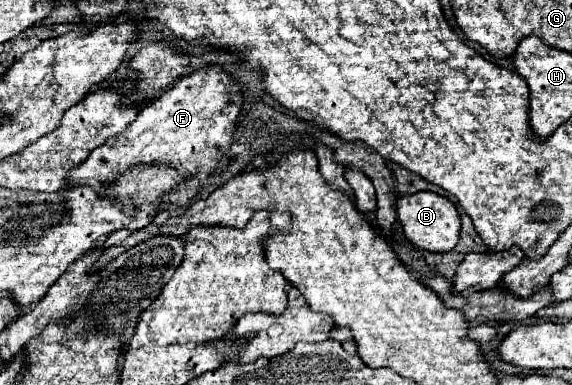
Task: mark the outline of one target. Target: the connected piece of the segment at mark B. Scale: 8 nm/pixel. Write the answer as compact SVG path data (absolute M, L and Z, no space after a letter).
M415 192L415 194L399 196L397 198L397 220L403 228L407 242L419 250L447 252L447 250L453 250L459 240L461 220L459 220L455 204L435 192Z

